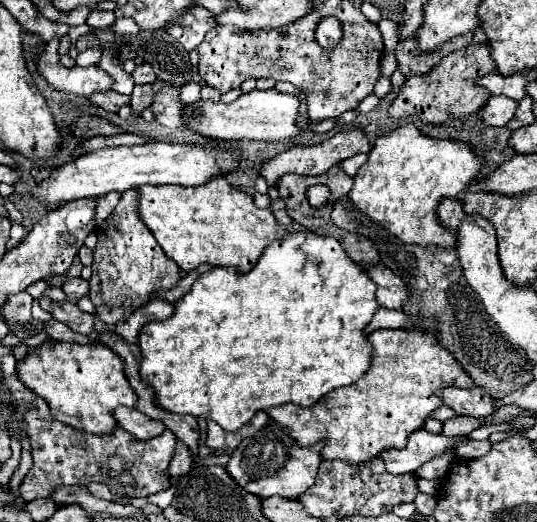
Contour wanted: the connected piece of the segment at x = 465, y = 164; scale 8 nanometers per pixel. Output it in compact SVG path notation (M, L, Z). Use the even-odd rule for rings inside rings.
M413 122L395 128L375 140L367 164L353 178L349 198L355 208L381 222L393 236L411 244L437 244L451 248L455 232L435 220L435 208L443 198L457 198L477 178L483 168L483 156L459 140L425 136Z

